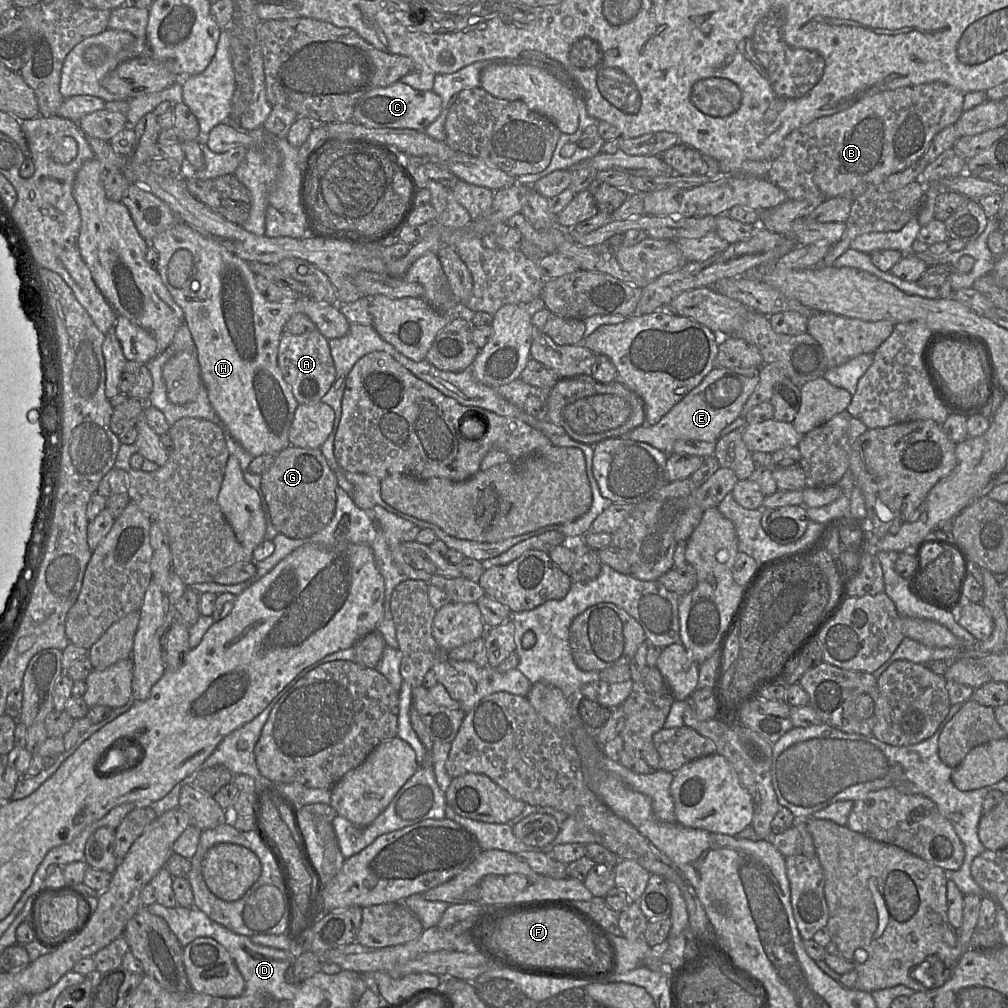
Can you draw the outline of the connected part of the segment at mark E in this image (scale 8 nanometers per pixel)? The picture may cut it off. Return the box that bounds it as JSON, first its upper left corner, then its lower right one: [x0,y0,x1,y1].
[619,367,760,455]

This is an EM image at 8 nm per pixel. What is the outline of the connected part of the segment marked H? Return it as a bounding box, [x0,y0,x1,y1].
[149,222,350,457]

